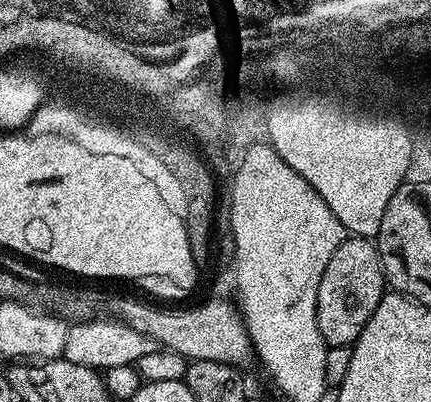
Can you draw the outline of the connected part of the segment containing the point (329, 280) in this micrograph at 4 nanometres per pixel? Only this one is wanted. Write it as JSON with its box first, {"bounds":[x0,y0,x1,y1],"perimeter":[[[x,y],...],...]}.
{"bounds":[318,236,385,346],"perimeter":[[[345,236],[338,251],[330,255],[330,263],[326,263],[326,271],[322,271],[322,283],[318,283],[318,331],[322,331],[326,344],[351,346],[362,327],[366,327],[370,315],[374,315],[374,307],[378,307],[385,292],[384,269],[380,266],[375,240]]]}

